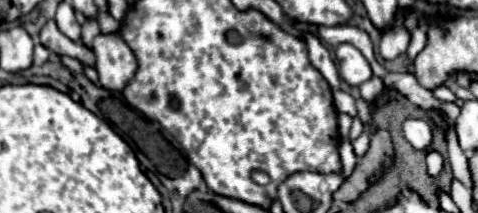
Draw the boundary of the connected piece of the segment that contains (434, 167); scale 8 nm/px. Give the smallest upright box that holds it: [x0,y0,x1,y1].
[427,151,443,177]

